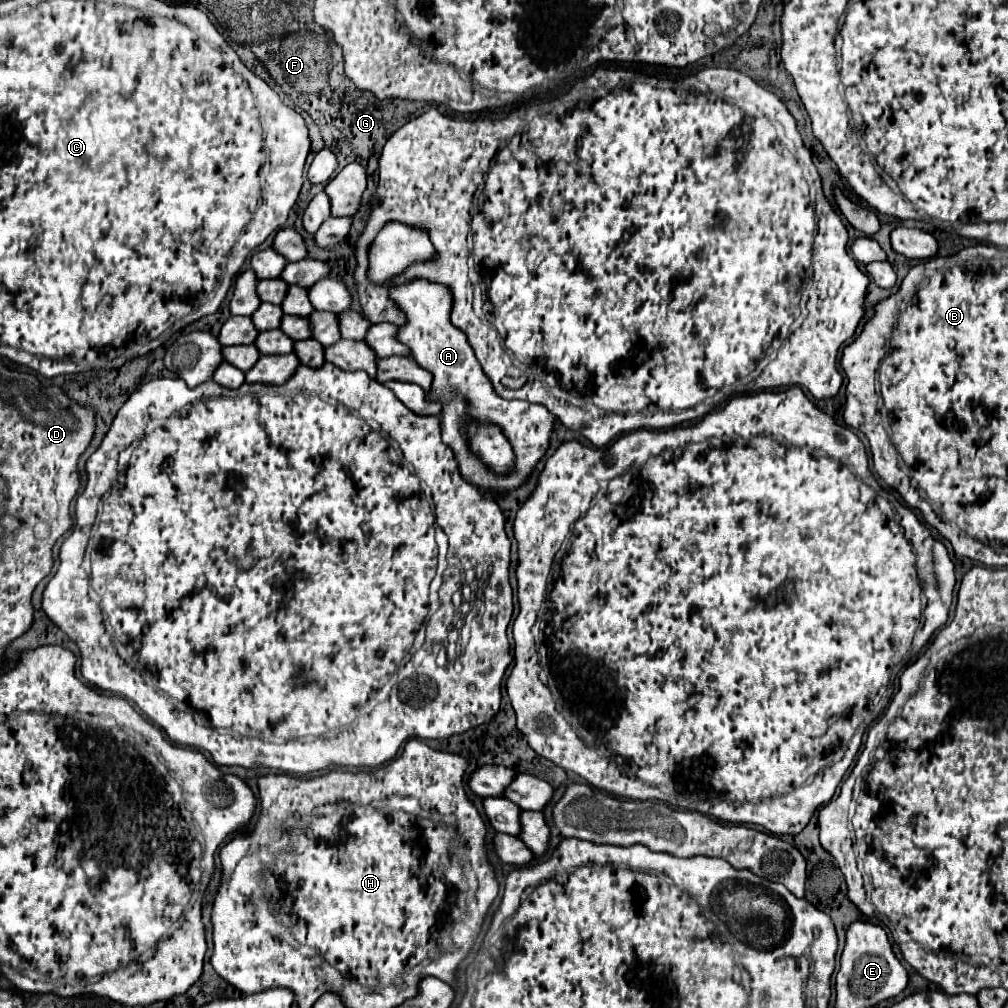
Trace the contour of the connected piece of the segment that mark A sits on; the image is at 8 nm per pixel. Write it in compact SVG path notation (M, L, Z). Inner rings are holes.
M413 280L405 286L391 290L391 298L401 306L407 316L407 326L399 328L399 340L411 348L413 358L433 374L433 390L427 394L431 400L441 400L441 426L443 426L443 440L449 444L457 456L461 466L461 474L471 480L473 484L481 486L487 492L509 492L521 486L527 476L531 474L537 460L549 448L549 436L555 426L555 416L545 406L531 404L525 400L505 400L495 394L493 384L481 372L481 366L473 354L473 348L467 342L467 336L455 328L449 320L451 314L451 292L447 286L433 284L427 280ZM465 422L479 422L479 424L495 424L511 442L515 452L515 468L509 476L497 476L495 472L487 470L487 466L471 452L469 440L463 432Z

